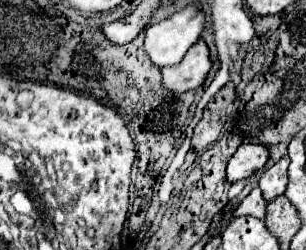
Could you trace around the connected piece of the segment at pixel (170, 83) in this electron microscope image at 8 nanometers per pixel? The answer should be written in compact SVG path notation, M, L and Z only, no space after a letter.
M197 42L189 48L185 58L177 66L161 68L163 88L171 94L183 94L187 90L193 90L199 84L203 84L209 68L209 48L205 42Z

